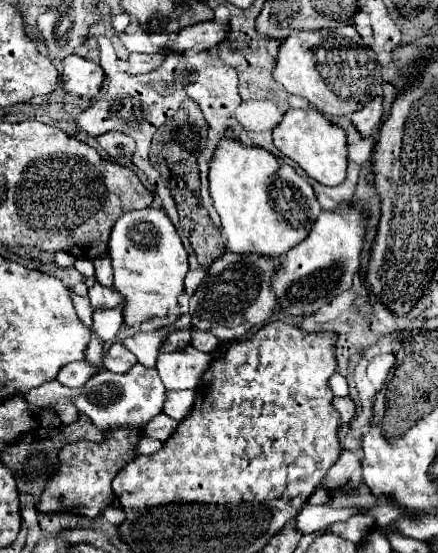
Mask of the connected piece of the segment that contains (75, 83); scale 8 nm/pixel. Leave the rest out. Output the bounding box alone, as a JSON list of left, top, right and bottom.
[60,53,104,99]

